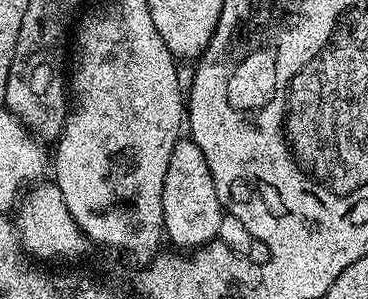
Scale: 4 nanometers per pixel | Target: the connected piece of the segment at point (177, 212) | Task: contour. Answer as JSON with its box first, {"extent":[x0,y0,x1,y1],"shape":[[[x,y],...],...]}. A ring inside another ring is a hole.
{"extent":[163,137,223,249],"shape":[[[185,137],[177,142],[171,153],[171,161],[167,161],[167,177],[163,177],[163,217],[165,218],[164,234],[174,243],[174,248],[196,249],[212,244],[219,236],[219,225],[223,218],[223,208],[215,193],[213,178],[207,169],[207,161],[203,153],[194,145],[192,139]]]}

